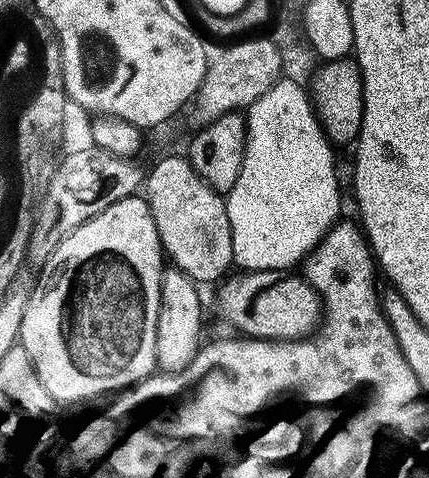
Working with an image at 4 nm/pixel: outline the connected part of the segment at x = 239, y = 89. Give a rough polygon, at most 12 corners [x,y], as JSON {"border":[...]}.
{"border":[[245,38],[210,63],[194,125],[248,109],[282,79],[272,38]]}

